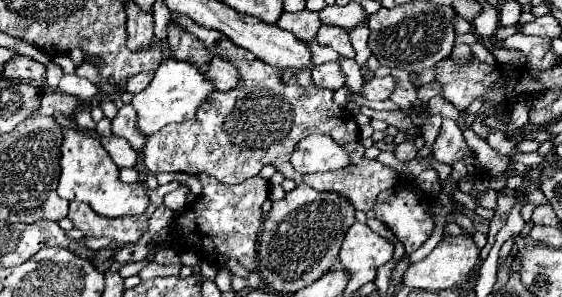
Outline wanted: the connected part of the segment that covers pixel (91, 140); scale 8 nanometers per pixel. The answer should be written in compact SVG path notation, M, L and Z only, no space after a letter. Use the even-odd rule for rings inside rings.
M61 127L61 129L63 129L63 145L61 145L61 175L57 187L59 197L67 201L87 203L95 213L103 217L141 215L149 205L147 189L141 183L127 185L119 179L119 167L103 149L99 139L69 127Z

